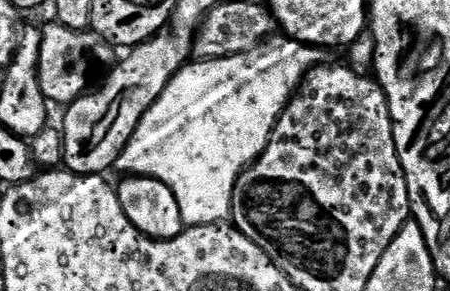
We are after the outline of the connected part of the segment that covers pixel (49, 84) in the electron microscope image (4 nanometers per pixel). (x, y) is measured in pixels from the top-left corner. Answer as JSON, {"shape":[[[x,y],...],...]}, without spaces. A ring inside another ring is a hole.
{"shape":[[[58,23],[41,29],[39,85],[49,103],[68,107],[90,92],[93,80],[104,78],[118,64],[119,53],[105,38],[89,29],[72,30]],[[117,52],[117,53],[116,53]]]}

